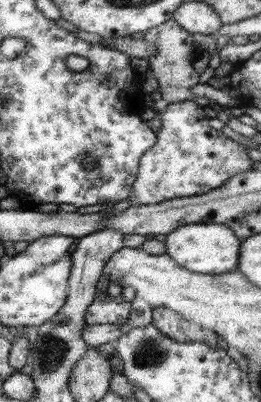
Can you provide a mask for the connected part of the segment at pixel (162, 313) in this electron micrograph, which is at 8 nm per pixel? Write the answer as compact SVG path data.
M168 307L153 308L152 322L162 334L180 343L190 343L191 341L204 342L210 347L218 346L218 337L214 331L200 328L191 321L186 321L181 315L172 311Z

